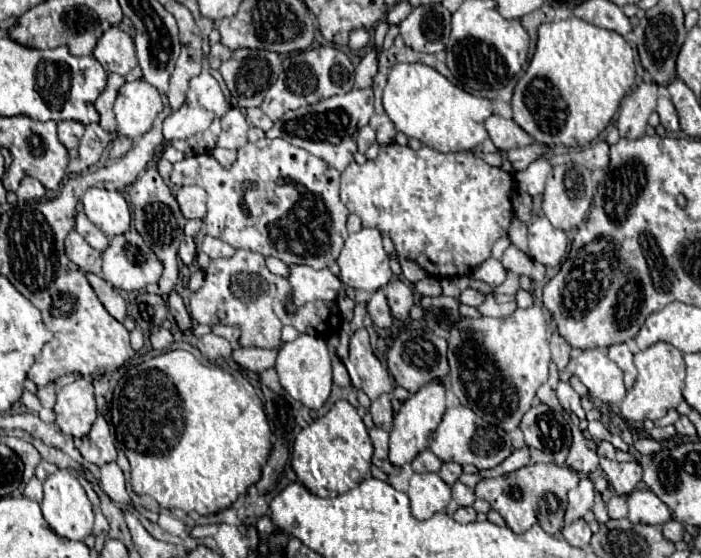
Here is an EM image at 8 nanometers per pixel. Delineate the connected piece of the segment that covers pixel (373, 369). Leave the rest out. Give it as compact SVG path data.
M359 328L351 336L349 346L349 360L355 364L359 376L361 376L361 390L371 398L379 398L385 392L393 390L391 376L383 368L383 364L377 360L377 356L371 352L369 346L369 334L365 328Z

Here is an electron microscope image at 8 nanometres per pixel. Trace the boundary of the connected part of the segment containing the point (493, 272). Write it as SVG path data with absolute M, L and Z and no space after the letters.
M489 258L481 268L477 268L471 278L477 278L486 282L492 287L497 287L500 283L500 278L505 276L505 268L502 266L501 262L496 258Z

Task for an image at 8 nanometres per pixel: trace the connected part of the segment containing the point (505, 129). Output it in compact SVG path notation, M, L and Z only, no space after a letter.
M491 114L485 120L485 128L489 132L489 138L493 140L493 144L499 150L511 150L517 146L529 146L533 142L533 138L521 128L517 126L513 120L505 120L499 114Z

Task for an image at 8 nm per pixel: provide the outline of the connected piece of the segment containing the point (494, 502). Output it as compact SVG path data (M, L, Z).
M531 448L530 452L529 466L523 466L499 478L483 478L475 486L475 494L477 498L487 500L503 516L507 526L517 534L529 530L533 524L539 524L547 534L557 534L563 528L567 492L579 484L579 476L569 466L549 464L553 463L549 461L549 450Z

